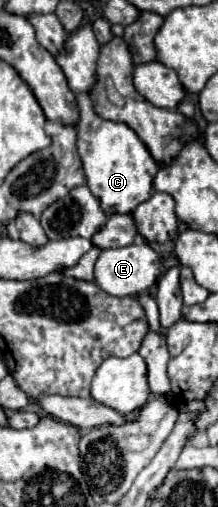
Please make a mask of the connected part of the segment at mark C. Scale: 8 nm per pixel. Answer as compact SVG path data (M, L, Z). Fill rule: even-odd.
M77 92L75 98L81 114L77 124L77 148L83 160L87 186L107 216L131 214L143 200L151 196L157 164L147 152L147 146L139 140L139 136L135 136L135 132L131 132L131 128L127 128L127 124L115 124L97 116L91 108L91 98L87 92Z

